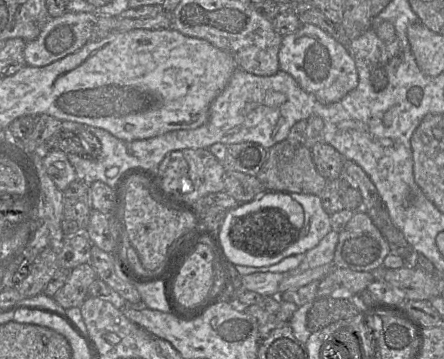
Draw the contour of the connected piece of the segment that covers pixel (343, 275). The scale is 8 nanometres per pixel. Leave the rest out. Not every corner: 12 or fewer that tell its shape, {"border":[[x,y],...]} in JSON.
{"border":[[333,268],[316,296],[351,298],[374,281],[370,271]]}

